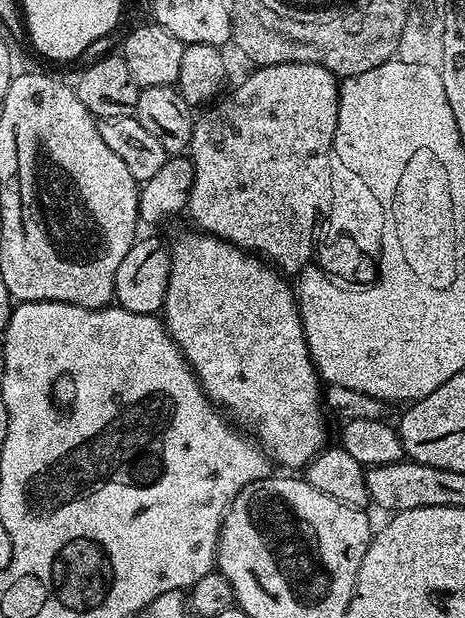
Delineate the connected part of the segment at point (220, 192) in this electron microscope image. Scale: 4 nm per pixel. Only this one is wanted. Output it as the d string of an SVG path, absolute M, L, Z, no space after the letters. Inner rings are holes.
M276 64L275 66L261 66L226 98L222 104L214 103L210 112L196 117L193 125L193 137L187 149L187 155L193 162L193 185L189 195L187 216L194 220L196 227L203 232L209 232L220 240L231 242L247 252L260 254L264 259L272 262L282 273L300 273L301 269L314 259L315 244L313 239L317 236L317 219L321 216L321 208L328 209L333 199L333 183L331 182L331 162L329 152L333 149L335 126L339 118L339 91L338 77L318 64Z

